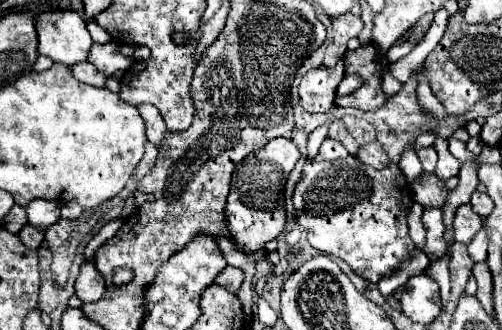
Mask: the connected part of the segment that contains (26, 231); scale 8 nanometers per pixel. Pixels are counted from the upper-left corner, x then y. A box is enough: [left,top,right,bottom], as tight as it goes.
[18,223,44,249]

